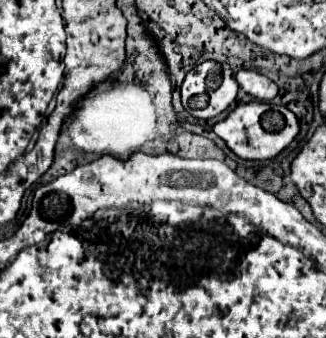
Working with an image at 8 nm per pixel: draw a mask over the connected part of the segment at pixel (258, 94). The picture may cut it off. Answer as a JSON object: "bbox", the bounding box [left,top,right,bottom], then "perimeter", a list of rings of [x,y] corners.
{"bbox":[236,69,278,101],"perimeter":[[[240,69],[236,73],[236,81],[238,85],[252,97],[260,99],[260,101],[270,101],[278,95],[278,87],[274,81],[270,81],[268,77],[256,73],[256,71],[246,71],[246,69]]]}

